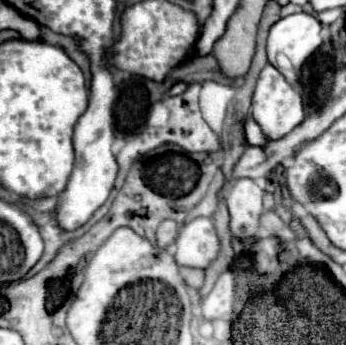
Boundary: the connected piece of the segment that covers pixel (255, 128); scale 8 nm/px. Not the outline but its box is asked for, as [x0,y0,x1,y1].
[244,118,268,146]

